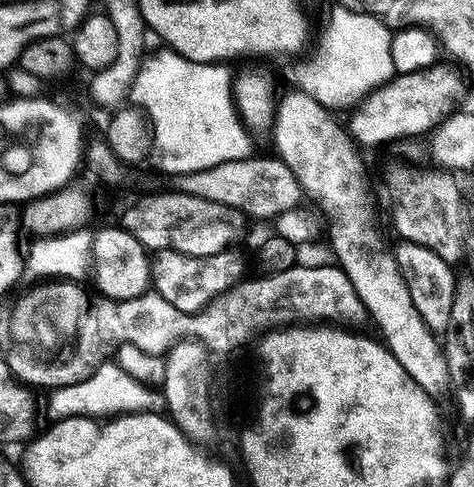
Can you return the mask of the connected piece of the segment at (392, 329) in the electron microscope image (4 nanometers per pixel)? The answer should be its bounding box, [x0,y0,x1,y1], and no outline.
[271,89,451,401]

